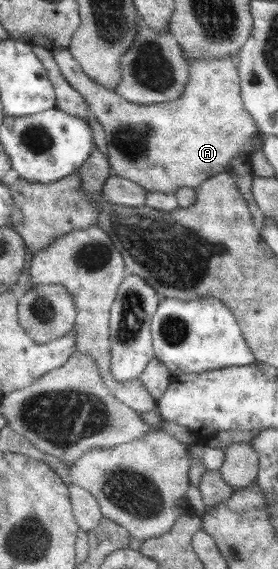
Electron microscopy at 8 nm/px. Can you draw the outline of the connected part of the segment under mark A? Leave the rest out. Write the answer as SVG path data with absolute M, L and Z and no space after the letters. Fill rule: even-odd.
M67 48L55 49L53 56L63 77L83 97L95 119L103 126L108 163L115 176L131 180L149 191L174 194L179 188L199 187L200 183L211 176L225 172L227 164L240 151L245 155L252 155L256 151L253 148L253 138L260 133L255 120L242 103L240 77L231 57L207 59L206 62L190 61L187 87L179 99L169 103L143 105L130 103L116 92L95 83L83 73Z

